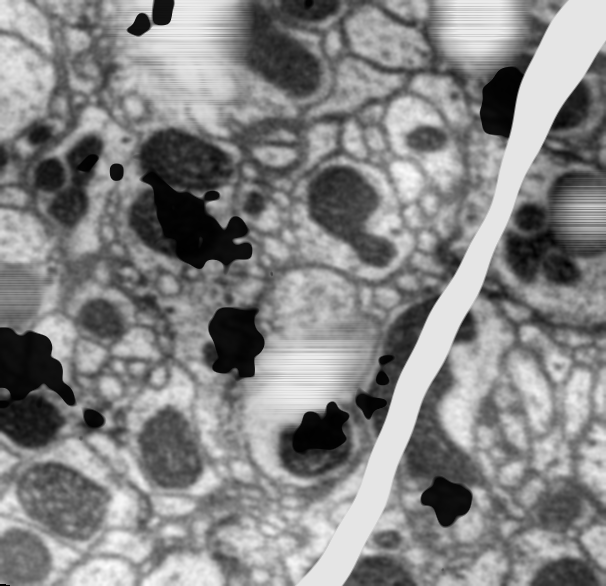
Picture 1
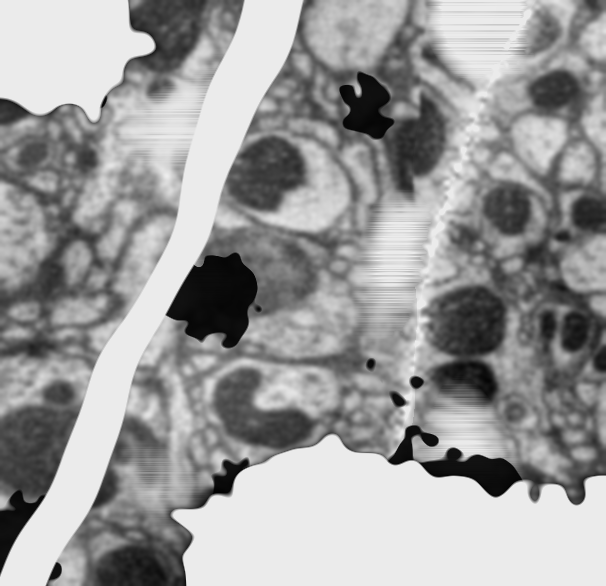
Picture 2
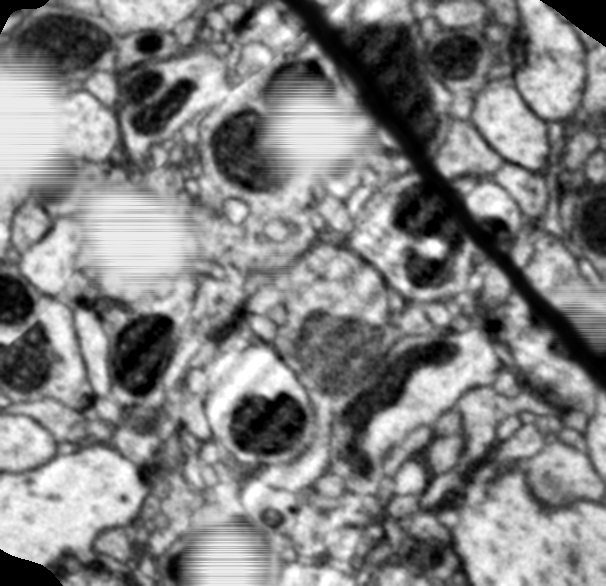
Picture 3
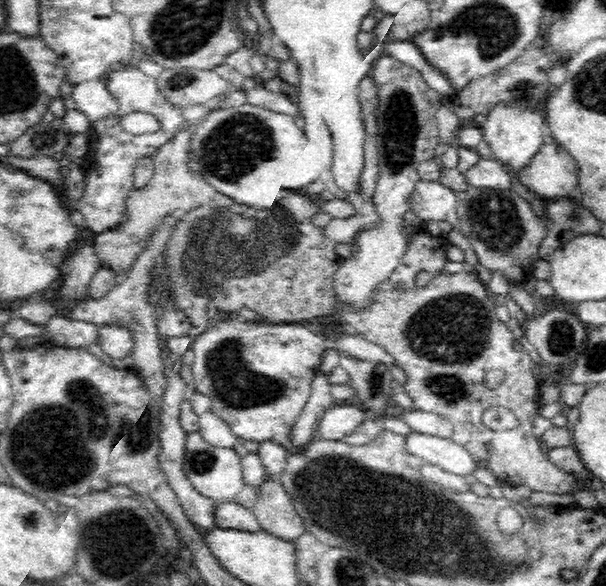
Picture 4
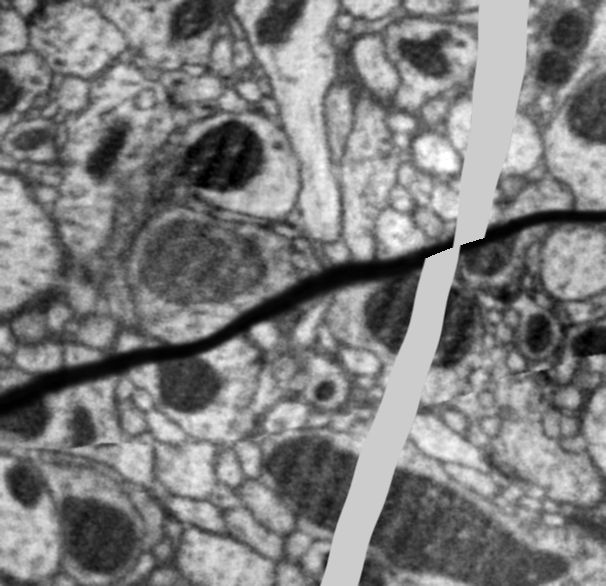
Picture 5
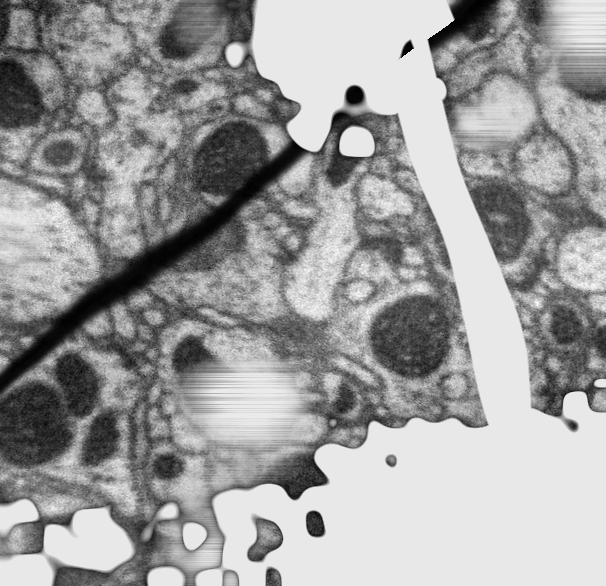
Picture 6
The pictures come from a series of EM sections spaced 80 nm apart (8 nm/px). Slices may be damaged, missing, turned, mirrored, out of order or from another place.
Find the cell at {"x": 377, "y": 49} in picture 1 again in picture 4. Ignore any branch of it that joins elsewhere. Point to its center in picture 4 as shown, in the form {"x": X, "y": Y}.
{"x": 257, "y": 559}

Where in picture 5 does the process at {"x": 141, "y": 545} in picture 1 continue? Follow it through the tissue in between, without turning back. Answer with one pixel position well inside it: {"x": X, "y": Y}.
{"x": 378, "y": 76}

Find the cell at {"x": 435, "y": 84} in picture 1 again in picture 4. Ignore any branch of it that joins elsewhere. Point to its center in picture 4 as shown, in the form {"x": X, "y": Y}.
{"x": 229, "y": 515}

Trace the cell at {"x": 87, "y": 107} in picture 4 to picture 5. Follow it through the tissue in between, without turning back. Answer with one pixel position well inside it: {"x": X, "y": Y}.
{"x": 74, "y": 93}

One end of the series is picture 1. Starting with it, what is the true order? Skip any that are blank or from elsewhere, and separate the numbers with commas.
1, 3, 2, 4, 6, 5

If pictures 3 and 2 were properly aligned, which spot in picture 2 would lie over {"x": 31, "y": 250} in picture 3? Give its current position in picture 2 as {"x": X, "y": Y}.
{"x": 566, "y": 144}

